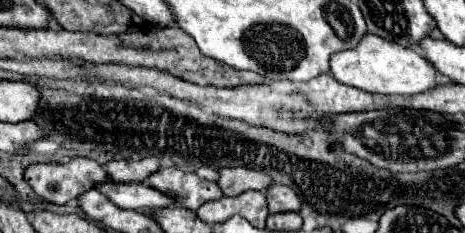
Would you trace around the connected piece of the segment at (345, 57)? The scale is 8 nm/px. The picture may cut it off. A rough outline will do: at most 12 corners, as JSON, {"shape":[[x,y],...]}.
{"shape":[[365,34],[329,58],[337,82],[421,94],[437,70],[415,50]]}

